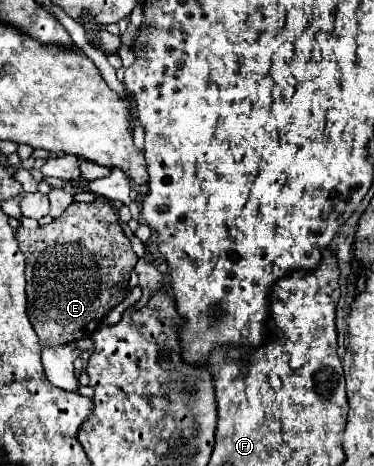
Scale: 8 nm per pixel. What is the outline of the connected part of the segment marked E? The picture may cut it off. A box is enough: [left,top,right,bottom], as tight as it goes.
[16,197,138,347]

